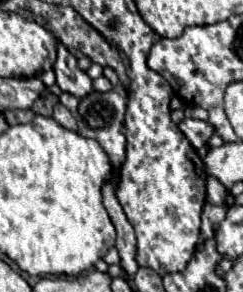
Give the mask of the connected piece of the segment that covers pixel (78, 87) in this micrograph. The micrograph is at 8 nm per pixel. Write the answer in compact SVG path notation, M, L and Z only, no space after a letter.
M57 42L57 60L53 72L57 76L57 86L63 92L69 92L77 98L85 98L93 90L91 78L83 70L79 70L77 58L61 42Z

